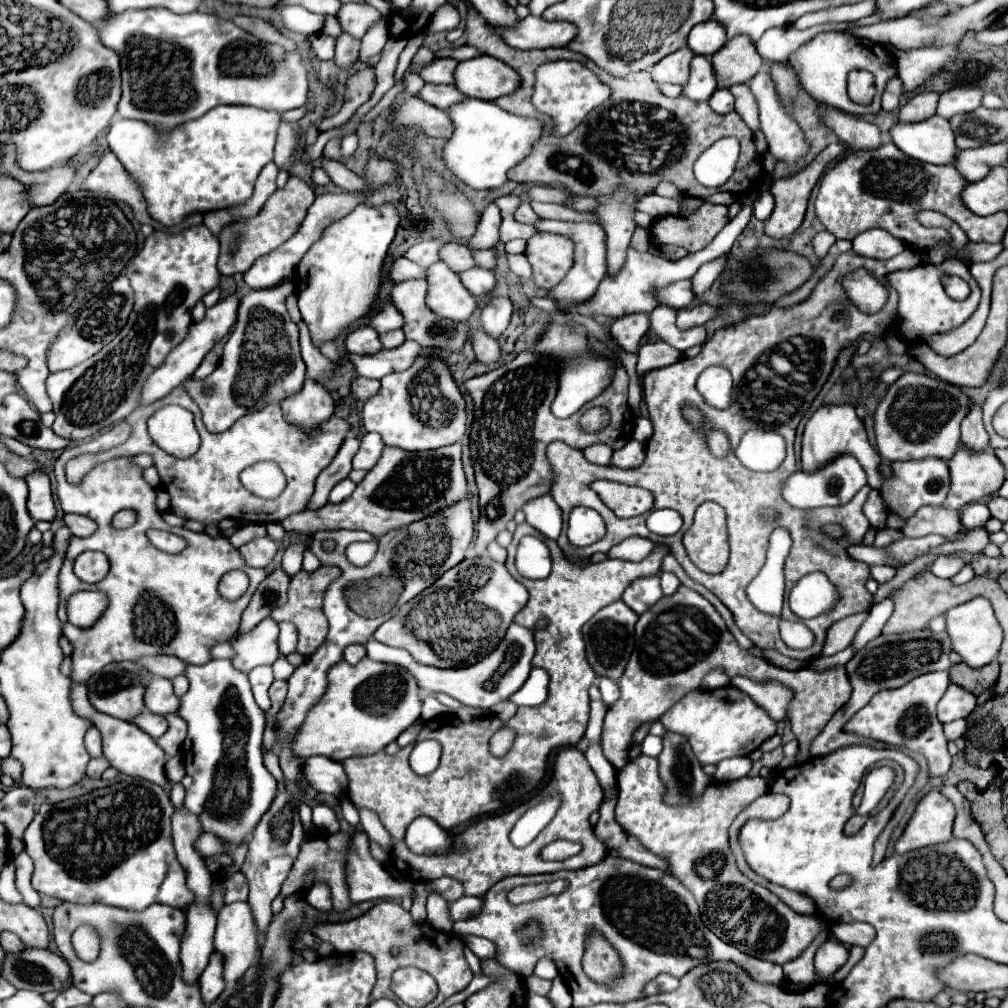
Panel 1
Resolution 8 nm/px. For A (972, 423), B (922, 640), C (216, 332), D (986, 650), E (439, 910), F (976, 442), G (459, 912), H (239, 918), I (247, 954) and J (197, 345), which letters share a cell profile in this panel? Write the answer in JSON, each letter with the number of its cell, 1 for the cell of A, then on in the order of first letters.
{"A":1,"B":2,"C":3,"D":4,"E":5,"F":1,"G":6,"H":7,"I":7,"J":3}

